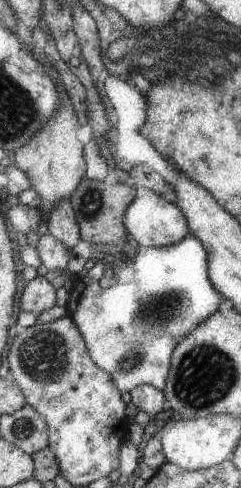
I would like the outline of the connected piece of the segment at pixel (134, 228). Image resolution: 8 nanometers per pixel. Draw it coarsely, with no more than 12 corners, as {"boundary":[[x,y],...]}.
{"boundary":[[152,190],[136,197],[125,225],[148,248],[191,234],[184,211]]}

